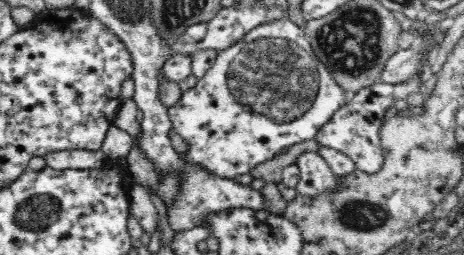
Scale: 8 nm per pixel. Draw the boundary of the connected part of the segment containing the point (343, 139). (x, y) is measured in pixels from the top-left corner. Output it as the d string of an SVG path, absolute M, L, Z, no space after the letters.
M441 16L431 19L427 24L427 30L424 30L424 33L416 39L416 43L422 42L424 39L428 41L428 48L424 52L426 53L426 62L424 62L422 72L412 76L406 82L400 82L400 84L374 84L351 95L348 102L342 104L342 108L336 110L334 116L317 132L315 139L319 146L328 146L328 148L334 148L334 150L346 154L362 172L374 174L381 169L384 162L384 151L380 144L380 126L387 118L388 108L393 108L396 100L404 100L410 94L420 93L420 84L430 74L430 66L440 48L444 32L446 32L446 29L442 25L438 25L438 22L445 24Z

